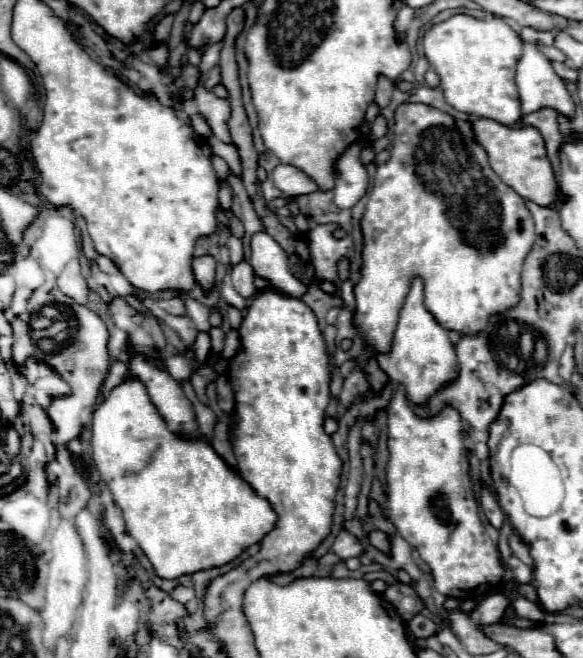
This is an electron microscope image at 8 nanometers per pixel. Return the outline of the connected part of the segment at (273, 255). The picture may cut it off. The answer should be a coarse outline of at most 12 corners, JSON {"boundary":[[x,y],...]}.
{"boundary":[[266,232],[250,240],[250,266],[280,294],[306,286],[290,274],[288,256]]}

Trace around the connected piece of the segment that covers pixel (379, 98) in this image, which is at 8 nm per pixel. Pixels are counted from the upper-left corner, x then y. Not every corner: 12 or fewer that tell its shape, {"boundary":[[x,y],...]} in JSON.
{"boundary":[[378,76],[376,104],[386,108],[394,90],[394,80]]}

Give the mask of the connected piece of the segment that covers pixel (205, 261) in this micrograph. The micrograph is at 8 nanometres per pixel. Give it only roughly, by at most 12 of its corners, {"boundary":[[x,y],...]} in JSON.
{"boundary":[[212,256],[192,260],[196,282],[206,290],[214,286],[216,260]]}

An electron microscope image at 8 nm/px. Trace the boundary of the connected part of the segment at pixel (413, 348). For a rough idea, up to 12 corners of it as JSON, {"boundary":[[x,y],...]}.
{"boundary":[[410,282],[390,352],[376,360],[414,404],[454,372],[448,330]]}

